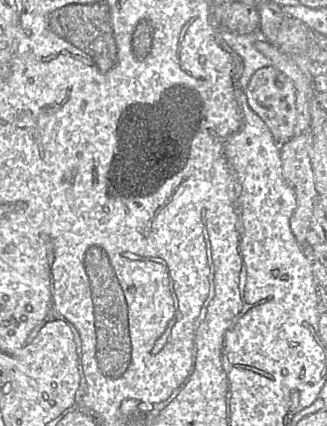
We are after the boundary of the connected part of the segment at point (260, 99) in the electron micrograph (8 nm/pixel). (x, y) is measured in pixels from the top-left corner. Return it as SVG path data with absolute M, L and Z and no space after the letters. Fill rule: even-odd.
M273 65L258 69L246 87L249 107L268 126L278 144L283 144L294 136L297 119L296 92L293 81Z

